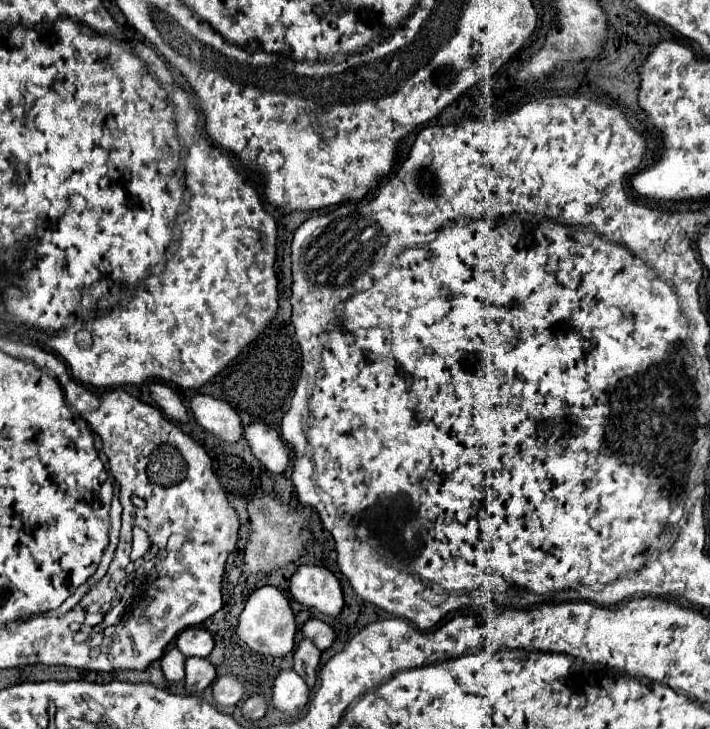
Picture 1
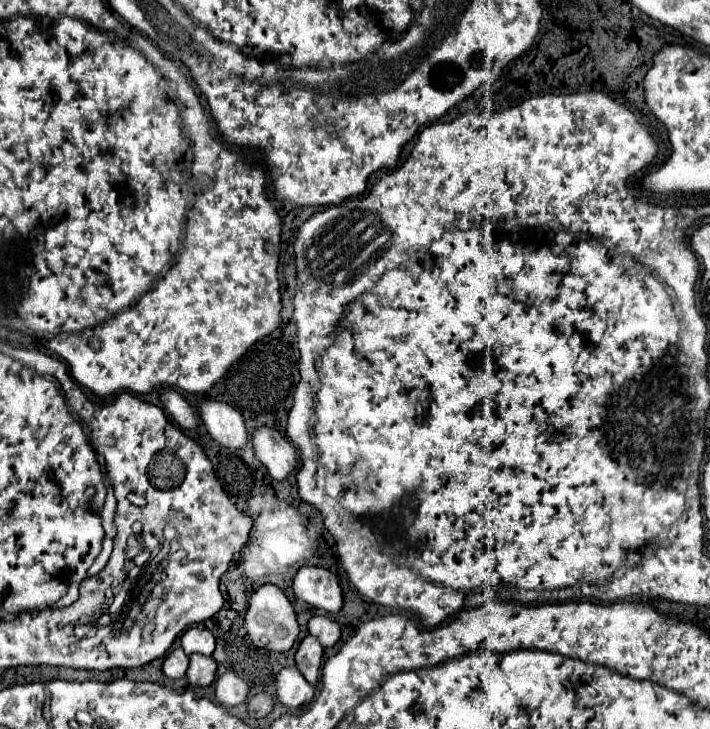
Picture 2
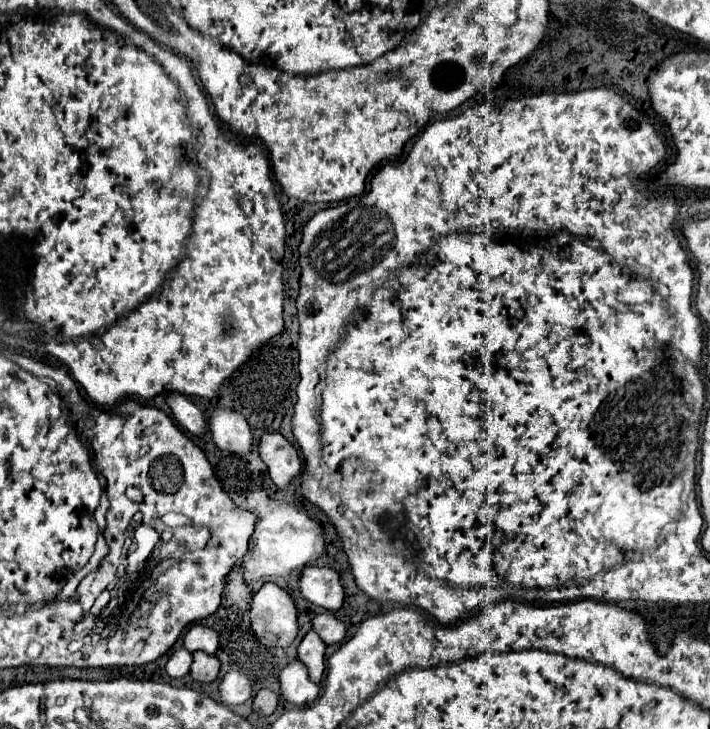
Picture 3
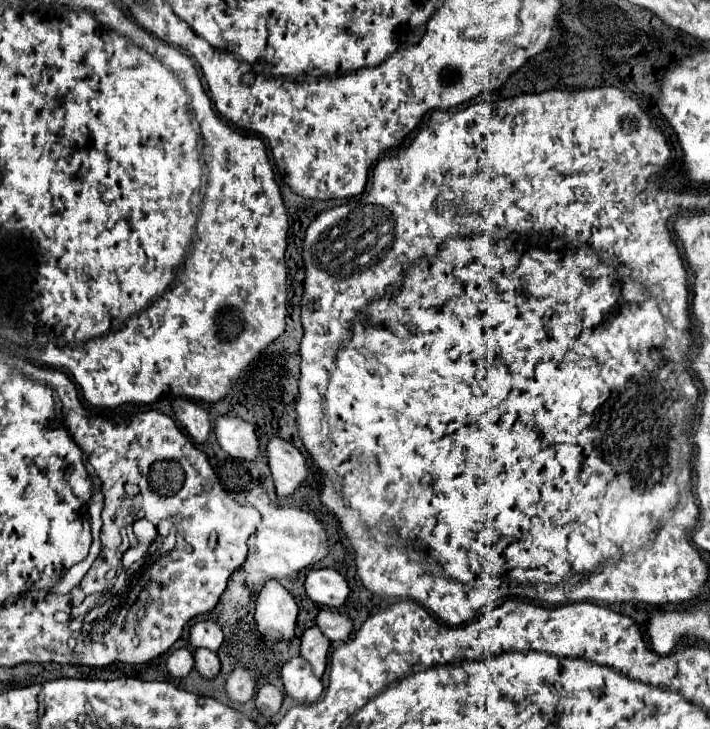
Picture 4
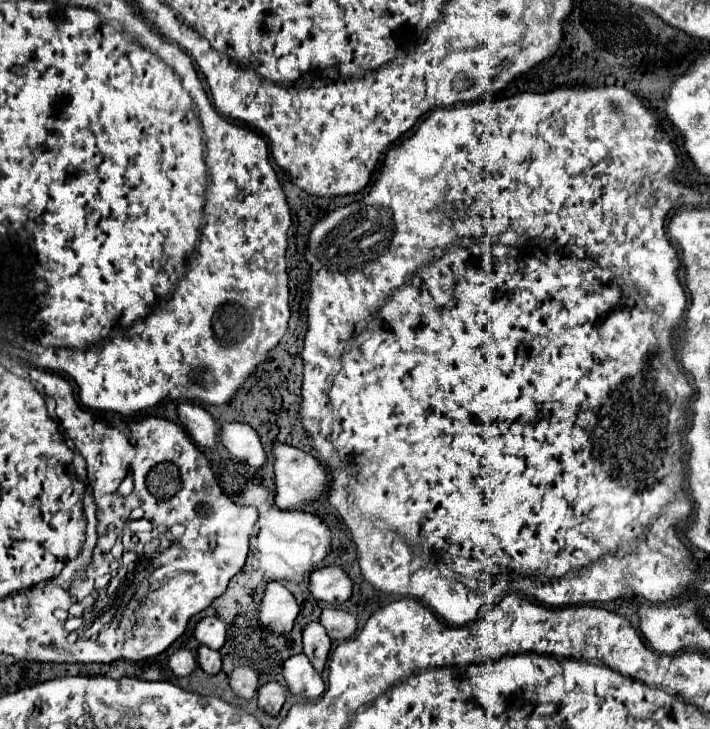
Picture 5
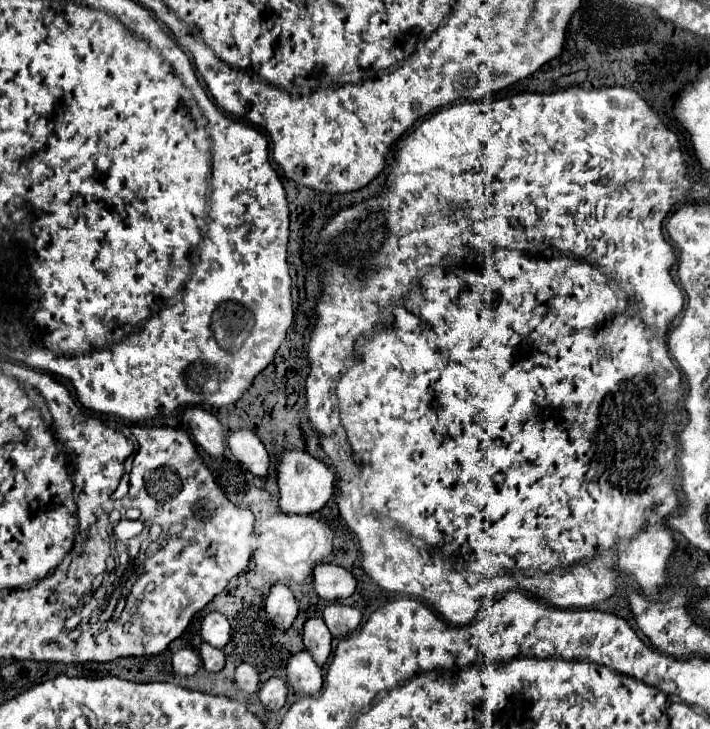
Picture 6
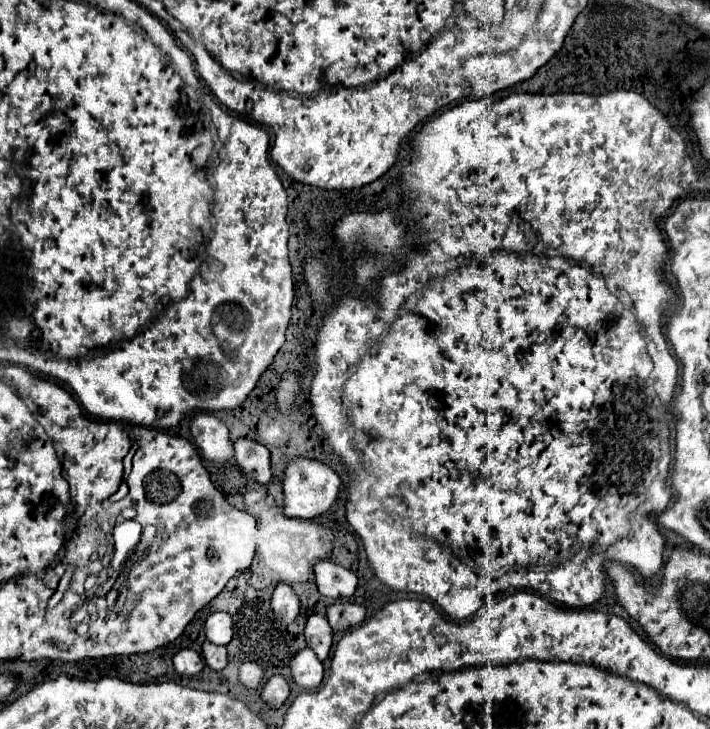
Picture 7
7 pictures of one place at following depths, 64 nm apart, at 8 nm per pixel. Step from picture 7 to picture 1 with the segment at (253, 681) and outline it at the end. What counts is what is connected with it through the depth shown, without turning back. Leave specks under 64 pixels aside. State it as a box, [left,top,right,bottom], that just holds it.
[212,676,244,706]

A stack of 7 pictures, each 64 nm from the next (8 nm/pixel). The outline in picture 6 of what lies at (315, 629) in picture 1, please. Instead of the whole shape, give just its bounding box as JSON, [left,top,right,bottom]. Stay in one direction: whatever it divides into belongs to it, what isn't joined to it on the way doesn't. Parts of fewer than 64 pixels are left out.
[324,604,362,636]

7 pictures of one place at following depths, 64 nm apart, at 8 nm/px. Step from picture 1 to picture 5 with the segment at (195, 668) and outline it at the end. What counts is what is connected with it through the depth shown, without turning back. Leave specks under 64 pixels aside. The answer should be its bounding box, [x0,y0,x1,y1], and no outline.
[198,646,222,674]

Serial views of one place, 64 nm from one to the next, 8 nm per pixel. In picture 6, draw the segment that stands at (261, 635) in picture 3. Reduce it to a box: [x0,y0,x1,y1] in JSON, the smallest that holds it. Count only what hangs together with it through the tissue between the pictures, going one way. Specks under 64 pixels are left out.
[266,584,298,628]

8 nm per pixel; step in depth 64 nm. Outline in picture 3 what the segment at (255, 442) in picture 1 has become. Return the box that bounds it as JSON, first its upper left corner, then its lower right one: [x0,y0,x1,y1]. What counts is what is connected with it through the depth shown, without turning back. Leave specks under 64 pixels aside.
[260,432,302,490]

